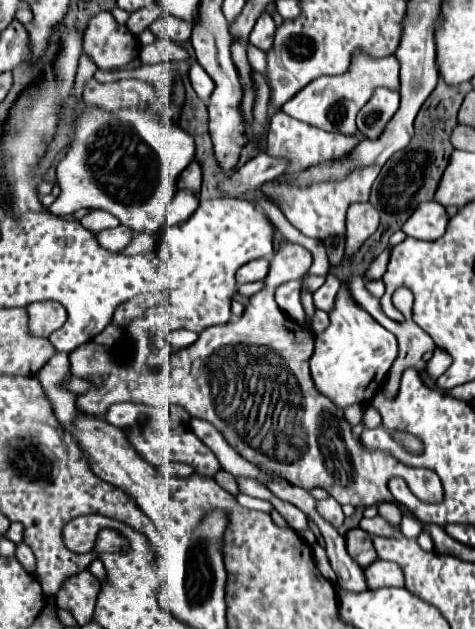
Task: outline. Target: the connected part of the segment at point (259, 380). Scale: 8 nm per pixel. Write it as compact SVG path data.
M284 242L280 250L274 254L274 258L270 260L270 272L264 280L264 288L250 298L250 304L246 306L244 314L236 322L226 322L220 326L206 328L192 346L170 352L174 402L182 406L190 416L214 424L220 430L220 434L226 438L226 442L244 460L256 464L264 474L278 476L290 482L292 486L300 486L300 488L322 486L340 504L368 508L380 502L394 502L386 486L392 476L402 476L408 482L410 490L420 500L424 502L440 500L442 496L440 478L432 470L416 472L414 468L404 466L388 452L364 448L360 438L352 436L352 426L360 424L364 418L364 410L366 410L364 404L354 404L342 410L330 398L322 396L316 390L308 368L308 360L314 350L314 338L306 332L304 326L292 322L274 300L274 292L280 284L294 278L302 278L310 266L312 266L312 254L306 248L302 248L300 244Z

